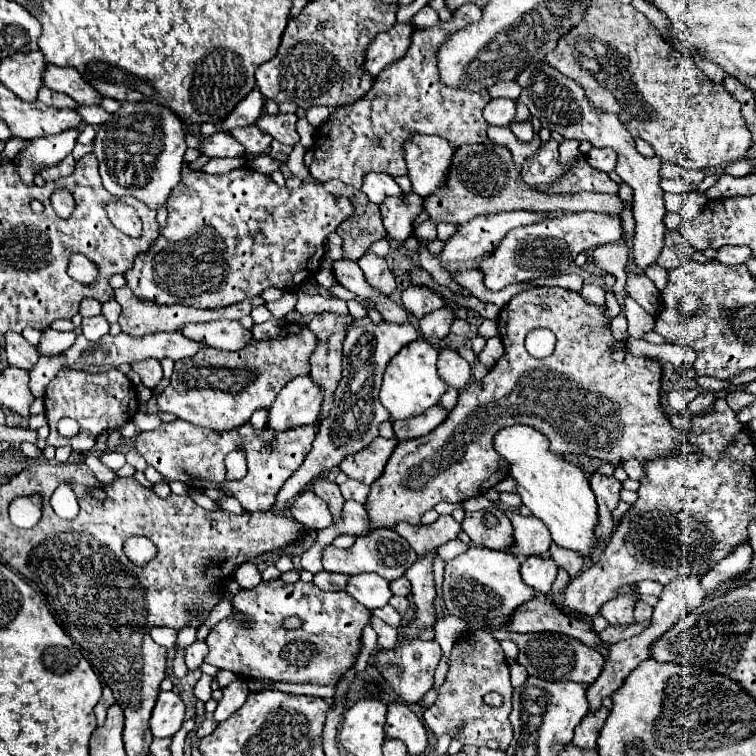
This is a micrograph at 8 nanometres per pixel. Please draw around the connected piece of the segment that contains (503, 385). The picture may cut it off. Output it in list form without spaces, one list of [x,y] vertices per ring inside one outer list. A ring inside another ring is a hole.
[[[528,288],[516,294],[516,298],[512,298],[498,314],[498,330],[504,344],[504,354],[500,360],[482,380],[472,380],[460,392],[456,408],[434,432],[430,432],[430,436],[398,442],[384,468],[384,474],[370,486],[372,490],[368,502],[364,504],[370,516],[370,528],[394,528],[398,522],[418,526],[422,514],[434,508],[438,502],[462,504],[464,500],[484,494],[496,486],[508,476],[508,462],[494,450],[492,438],[500,428],[512,424],[528,424],[544,432],[550,438],[550,450],[558,456],[586,454],[614,464],[614,468],[632,458],[644,464],[656,458],[686,454],[686,434],[670,426],[664,408],[660,406],[660,362],[634,356],[626,348],[624,362],[614,362],[612,352],[618,344],[610,332],[610,320],[604,316],[604,312],[606,306],[590,304],[582,300],[578,292],[564,288]],[[534,328],[548,328],[556,334],[558,342],[552,356],[536,360],[526,352],[524,338]]]

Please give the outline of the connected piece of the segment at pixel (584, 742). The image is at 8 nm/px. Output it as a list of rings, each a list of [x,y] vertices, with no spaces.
[[[598,708],[598,712],[590,712],[584,716],[584,720],[578,724],[576,732],[574,732],[574,740],[572,744],[578,748],[596,748],[596,740],[598,740],[598,732],[604,724],[608,716],[608,708]]]

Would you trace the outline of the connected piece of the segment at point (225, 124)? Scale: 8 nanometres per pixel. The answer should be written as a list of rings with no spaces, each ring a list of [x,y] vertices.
[[[254,90],[250,92],[250,96],[246,96],[246,100],[242,100],[242,104],[238,104],[238,108],[234,108],[234,112],[230,112],[230,116],[226,116],[226,120],[222,120],[218,128],[222,132],[228,132],[236,126],[250,126],[258,120],[262,110],[264,110],[264,96],[258,90]]]

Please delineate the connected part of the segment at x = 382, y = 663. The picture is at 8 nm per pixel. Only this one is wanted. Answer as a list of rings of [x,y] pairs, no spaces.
[[[414,640],[414,642],[398,644],[396,650],[380,648],[378,654],[376,654],[376,660],[378,660],[378,670],[388,680],[392,690],[408,704],[408,702],[420,702],[422,696],[432,688],[434,670],[436,670],[436,666],[440,662],[440,656],[442,656],[442,650],[440,650],[440,646],[436,642]]]

